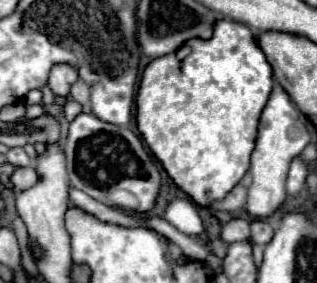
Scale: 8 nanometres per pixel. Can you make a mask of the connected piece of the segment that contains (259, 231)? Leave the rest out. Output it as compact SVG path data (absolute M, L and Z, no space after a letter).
M256 219L256 221L250 223L250 231L252 231L250 233L252 241L256 245L266 245L272 239L272 235L274 235L274 229L266 221L260 221L260 219Z

